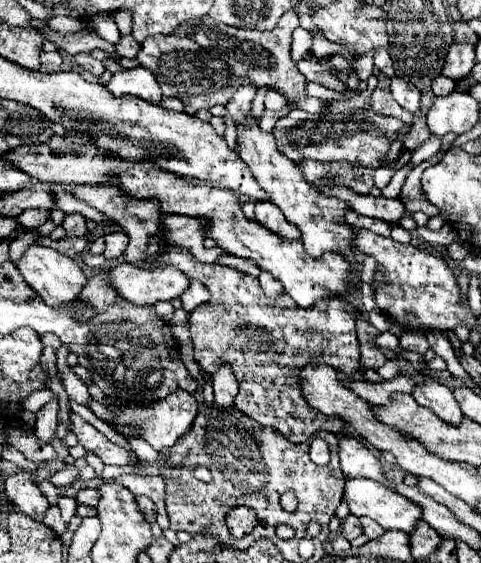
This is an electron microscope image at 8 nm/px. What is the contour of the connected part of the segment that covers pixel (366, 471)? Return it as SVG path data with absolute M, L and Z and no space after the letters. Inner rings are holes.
M343 436L339 442L341 470L347 478L371 478L377 482L385 482L385 472L379 464L379 458L357 438Z

